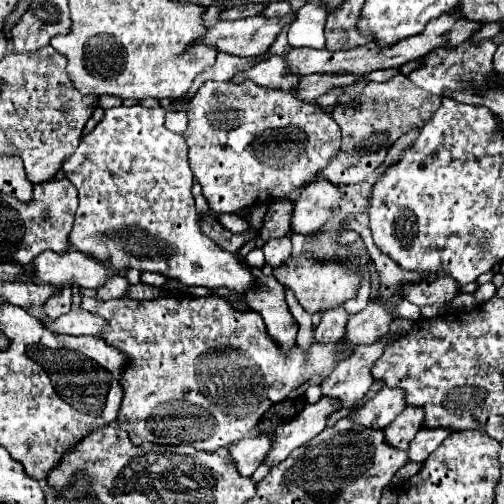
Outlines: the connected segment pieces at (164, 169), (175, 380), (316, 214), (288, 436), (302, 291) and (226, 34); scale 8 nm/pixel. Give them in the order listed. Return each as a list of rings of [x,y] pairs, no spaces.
[[[117,106],[105,110],[103,120],[83,136],[75,154],[63,164],[65,176],[79,190],[79,208],[75,212],[75,226],[71,232],[71,246],[79,252],[111,264],[115,272],[135,268],[139,272],[157,272],[167,278],[179,280],[185,286],[229,288],[247,294],[253,288],[253,274],[237,260],[235,254],[223,252],[199,228],[195,200],[191,194],[193,172],[189,168],[187,144],[183,136],[165,128],[165,114],[161,106]]]
[[[163,296],[155,300],[97,300],[83,298],[83,310],[107,320],[109,328],[103,332],[103,340],[127,354],[127,368],[123,370],[123,402],[117,416],[117,426],[123,428],[135,446],[143,442],[153,444],[191,444],[193,448],[215,452],[221,446],[229,446],[243,436],[255,434],[255,426],[261,416],[277,402],[291,398],[301,384],[313,374],[331,374],[333,368],[349,358],[349,350],[343,342],[319,344],[315,342],[309,356],[301,354],[295,346],[287,356],[267,334],[263,318],[253,310],[237,310],[229,302],[205,296],[205,298],[173,298]]]
[[[323,178],[311,182],[293,206],[291,234],[305,236],[319,230],[331,218],[333,208],[339,204],[339,198],[339,186],[333,186]]]
[[[321,398],[319,402],[305,406],[297,418],[293,418],[291,422],[279,426],[271,438],[271,452],[267,452],[267,460],[263,460],[265,466],[277,466],[283,460],[287,460],[287,456],[307,444],[313,436],[317,436],[325,424],[327,418],[337,410],[337,400],[333,398]]]
[[[313,252],[291,254],[281,266],[273,268],[273,276],[295,294],[297,302],[309,314],[343,306],[359,290],[359,274],[353,268],[349,268],[347,264],[341,264],[341,262],[333,262],[333,260],[321,262],[321,260],[317,260],[317,256]]]
[[[253,16],[233,22],[217,22],[191,44],[207,44],[213,46],[217,52],[251,58],[267,52],[287,20],[287,16],[269,20],[263,16]]]

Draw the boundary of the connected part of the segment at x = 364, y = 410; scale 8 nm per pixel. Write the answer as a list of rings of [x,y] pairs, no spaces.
[[[381,388],[375,398],[351,410],[349,418],[355,420],[355,424],[369,426],[371,430],[383,430],[389,422],[399,416],[399,412],[403,412],[403,396],[405,394],[399,388]]]

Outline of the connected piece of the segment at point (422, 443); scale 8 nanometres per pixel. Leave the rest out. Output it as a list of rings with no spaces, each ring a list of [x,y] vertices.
[[[421,430],[409,444],[409,462],[423,462],[447,438],[447,430]]]

